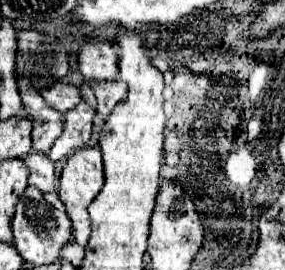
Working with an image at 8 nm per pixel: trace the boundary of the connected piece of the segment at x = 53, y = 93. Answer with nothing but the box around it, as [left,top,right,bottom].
[39,83,81,113]

